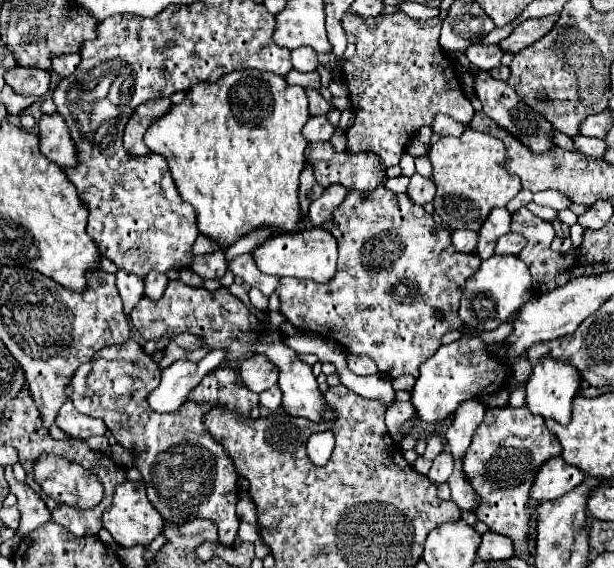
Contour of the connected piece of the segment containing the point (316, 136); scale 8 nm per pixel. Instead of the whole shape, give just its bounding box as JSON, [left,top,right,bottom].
[302,116,334,142]

